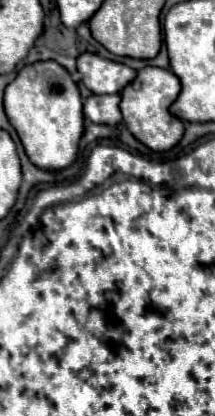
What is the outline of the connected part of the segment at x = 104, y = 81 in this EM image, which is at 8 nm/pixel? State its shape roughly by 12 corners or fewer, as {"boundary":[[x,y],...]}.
{"boundary":[[94,53],[78,57],[94,95],[120,93],[136,77],[124,63]]}

